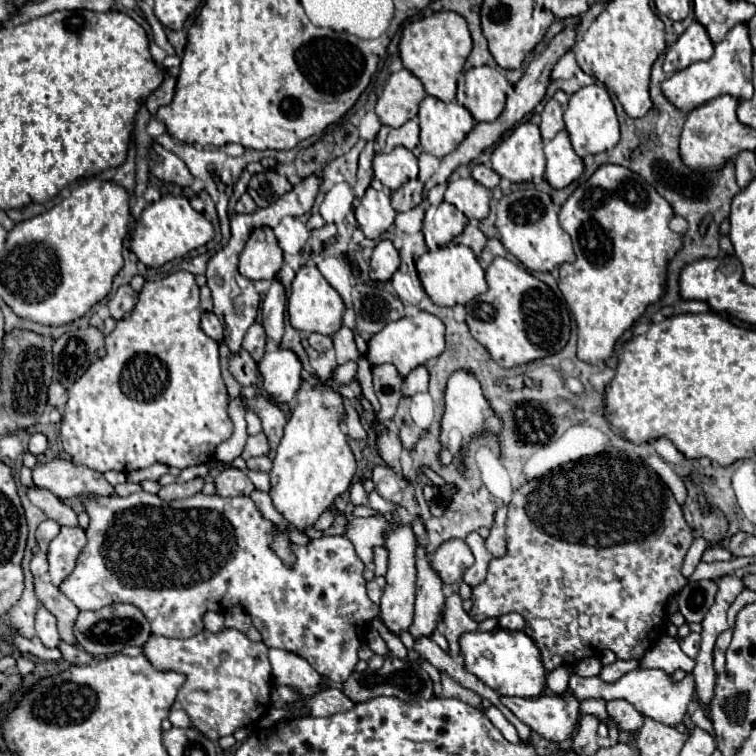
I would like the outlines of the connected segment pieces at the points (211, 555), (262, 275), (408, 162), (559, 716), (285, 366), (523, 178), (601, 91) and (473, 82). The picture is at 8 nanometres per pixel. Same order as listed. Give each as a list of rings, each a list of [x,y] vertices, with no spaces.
[[[147,491],[141,493],[133,493],[127,497],[91,497],[85,503],[85,513],[89,515],[89,527],[87,527],[87,545],[83,547],[81,555],[77,557],[77,565],[73,569],[73,573],[69,575],[69,579],[65,579],[61,583],[61,591],[79,607],[79,609],[101,609],[105,605],[113,605],[113,603],[131,603],[135,607],[139,607],[143,611],[143,615],[147,617],[147,621],[151,623],[151,633],[153,635],[163,635],[163,637],[193,637],[197,633],[203,631],[203,615],[207,611],[223,611],[231,605],[241,603],[247,613],[253,619],[253,625],[257,627],[257,631],[263,637],[263,643],[267,647],[277,647],[277,649],[285,649],[291,651],[299,657],[303,657],[319,675],[327,675],[331,681],[345,681],[353,671],[355,665],[359,661],[357,651],[365,641],[365,631],[369,629],[369,621],[379,613],[379,605],[375,605],[369,597],[367,597],[367,589],[365,589],[365,579],[363,579],[363,569],[365,565],[361,563],[361,559],[357,559],[355,551],[353,551],[353,543],[349,543],[349,539],[345,539],[343,535],[337,537],[321,537],[321,539],[313,539],[309,545],[293,545],[293,551],[297,555],[297,563],[293,567],[293,571],[297,571],[297,575],[293,575],[293,571],[289,571],[281,559],[269,549],[271,543],[271,529],[273,523],[267,521],[261,511],[257,509],[257,505],[249,499],[249,497],[215,497],[215,495],[203,495],[197,493],[193,497],[187,499],[179,499],[179,501],[161,501],[157,495],[151,495]]]
[[[259,227],[251,233],[241,257],[239,273],[251,281],[275,279],[283,265],[283,251],[269,227]]]
[[[395,147],[391,153],[379,153],[373,159],[375,177],[395,191],[409,179],[417,179],[419,173],[418,160],[409,149]]]
[[[569,695],[569,699],[561,699],[561,697],[535,697],[535,699],[501,697],[501,703],[505,703],[505,707],[509,707],[509,711],[515,717],[519,717],[525,725],[529,725],[533,731],[537,731],[539,735],[543,735],[549,741],[565,741],[565,739],[569,739],[580,716],[580,704],[577,699],[573,699],[573,695]]]
[[[291,349],[267,351],[259,363],[265,391],[277,403],[289,403],[301,385],[301,361]]]
[[[531,121],[521,123],[513,133],[503,139],[493,155],[493,171],[513,183],[530,182],[533,177],[543,177],[545,155],[539,127]]]
[[[589,85],[589,87],[583,87],[577,93],[573,93],[563,119],[565,119],[565,127],[569,131],[573,149],[579,157],[585,157],[589,153],[597,155],[597,153],[609,151],[619,143],[619,133],[621,133],[619,121],[615,115],[613,101],[603,85]]]
[[[487,65],[465,71],[465,107],[475,121],[495,121],[505,107],[507,92],[512,90],[513,86]]]

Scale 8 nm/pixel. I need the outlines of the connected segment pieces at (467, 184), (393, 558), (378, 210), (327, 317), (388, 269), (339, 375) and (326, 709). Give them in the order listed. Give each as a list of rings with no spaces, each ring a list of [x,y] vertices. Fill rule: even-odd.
[[[457,173],[449,179],[445,201],[455,205],[459,211],[463,211],[469,219],[485,219],[489,215],[489,201],[491,191],[487,187],[481,187],[475,179],[463,179]]]
[[[403,525],[399,529],[393,529],[385,539],[385,549],[389,551],[389,571],[385,575],[387,587],[381,597],[381,619],[385,627],[399,635],[409,629],[409,623],[413,623],[413,603],[415,603],[415,549],[417,541],[411,531],[411,527]]]
[[[369,187],[355,203],[355,217],[367,239],[379,239],[395,221],[395,209],[389,203],[389,193]]]
[[[307,263],[299,269],[299,273],[293,279],[291,285],[291,297],[289,297],[289,321],[297,331],[307,331],[307,333],[321,333],[321,335],[333,335],[341,327],[341,317],[343,317],[345,303],[341,295],[325,281],[321,271],[317,269],[315,263]]]
[[[383,239],[377,243],[371,255],[371,281],[385,283],[393,277],[393,273],[399,269],[399,251],[393,247],[389,239]]]
[[[347,361],[345,365],[337,367],[335,377],[333,377],[333,383],[335,383],[335,385],[345,385],[345,383],[349,383],[349,381],[355,377],[357,369],[359,369],[357,361]]]
[[[323,689],[309,699],[309,709],[313,717],[329,717],[353,709],[353,701],[339,689]]]

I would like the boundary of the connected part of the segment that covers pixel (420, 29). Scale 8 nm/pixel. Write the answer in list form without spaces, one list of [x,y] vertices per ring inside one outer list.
[[[439,11],[431,17],[407,23],[399,43],[399,53],[403,67],[421,79],[429,95],[445,103],[453,101],[458,77],[463,71],[465,59],[471,53],[471,35],[465,17],[455,11]]]

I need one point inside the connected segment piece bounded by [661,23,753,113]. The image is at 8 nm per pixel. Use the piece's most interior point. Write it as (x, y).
(730, 71)

